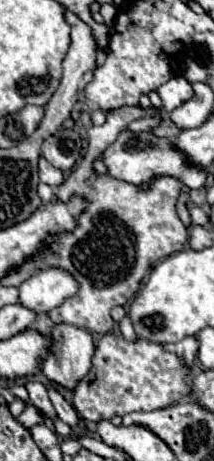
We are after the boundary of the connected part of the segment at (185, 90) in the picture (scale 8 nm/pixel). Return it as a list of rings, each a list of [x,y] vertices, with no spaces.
[[[174,76],[164,86],[158,88],[158,94],[162,98],[162,104],[164,104],[166,112],[172,112],[174,108],[178,108],[186,100],[190,100],[194,92],[192,92],[190,82],[184,76]]]

